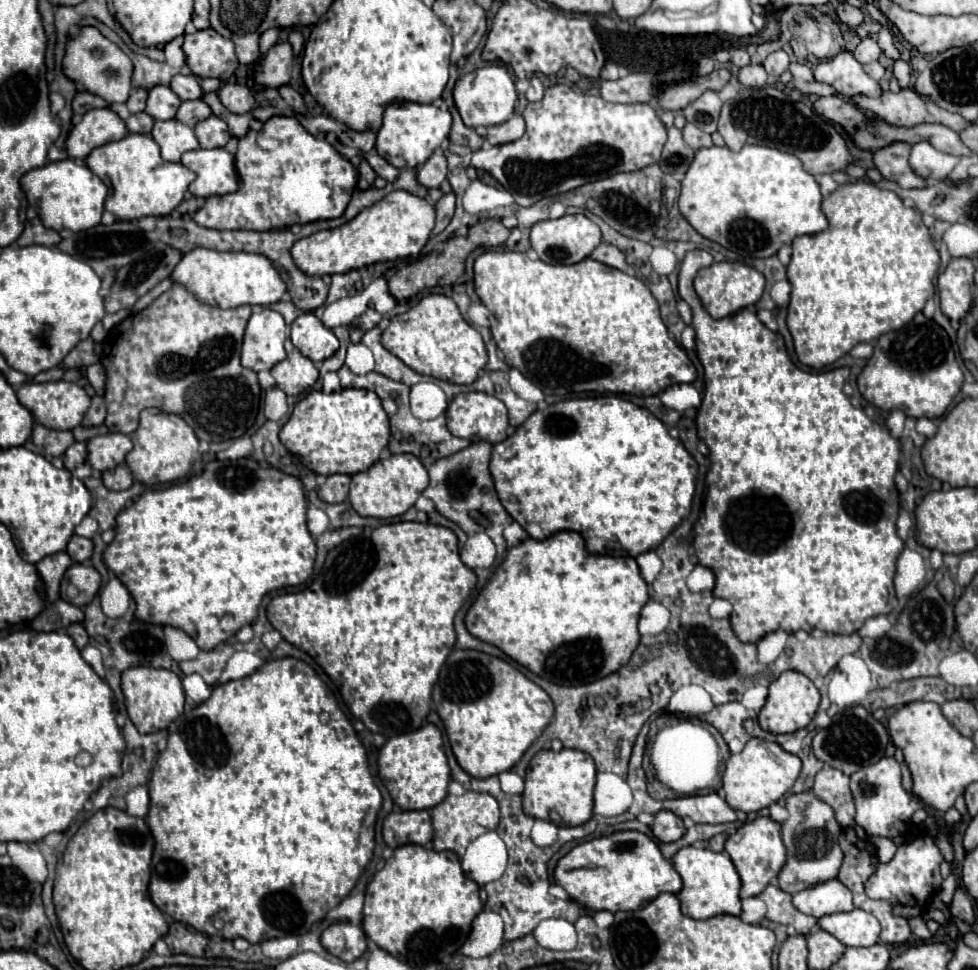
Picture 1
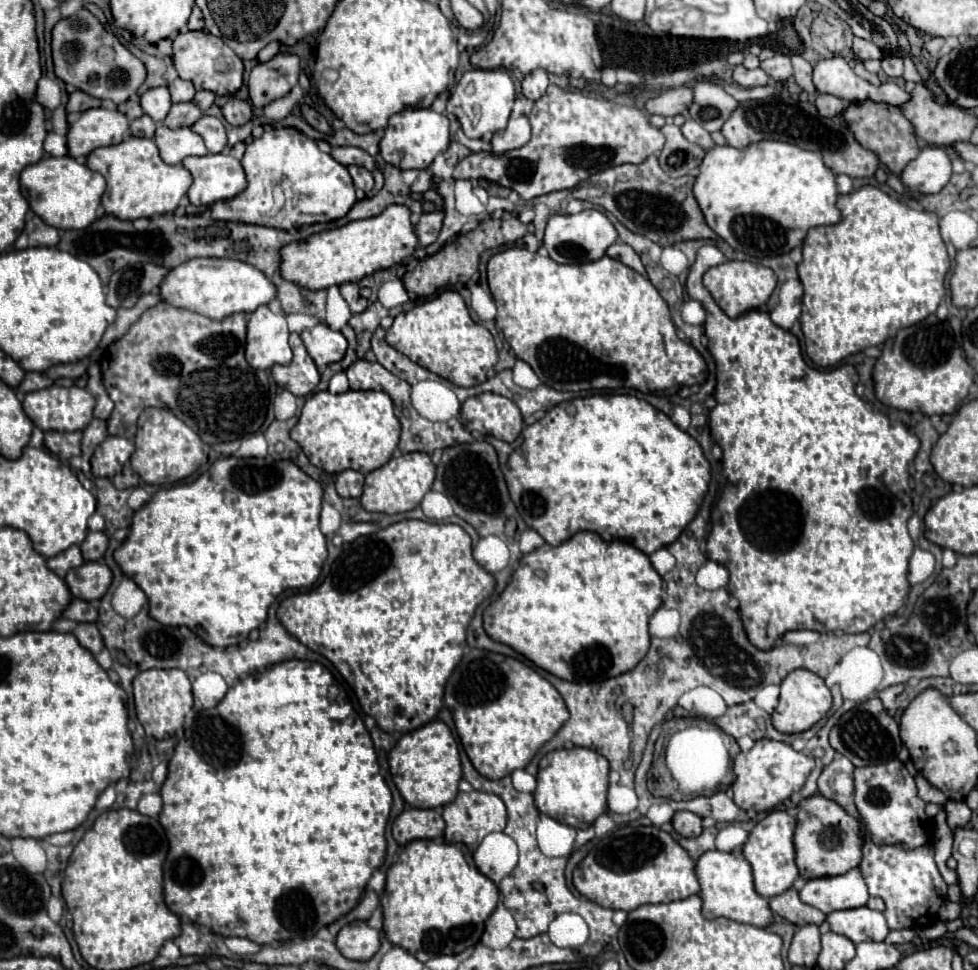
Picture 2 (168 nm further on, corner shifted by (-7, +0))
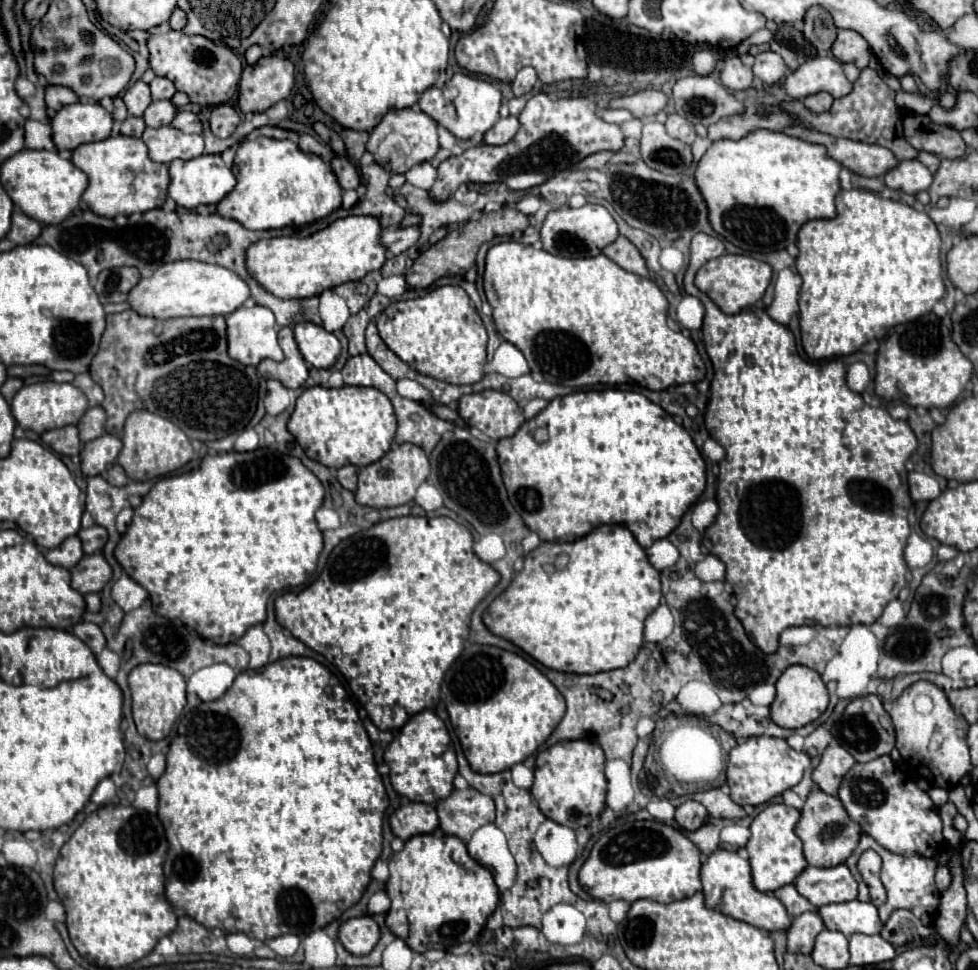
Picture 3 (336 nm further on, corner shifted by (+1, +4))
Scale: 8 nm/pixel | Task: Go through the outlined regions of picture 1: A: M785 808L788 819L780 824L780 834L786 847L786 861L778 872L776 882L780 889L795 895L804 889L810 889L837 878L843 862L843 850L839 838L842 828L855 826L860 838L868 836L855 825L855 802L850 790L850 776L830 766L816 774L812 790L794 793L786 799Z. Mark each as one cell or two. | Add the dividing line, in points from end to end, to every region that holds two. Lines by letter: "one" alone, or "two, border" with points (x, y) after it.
A: two, border (811, 791), (833, 810), (835, 819), (843, 827)

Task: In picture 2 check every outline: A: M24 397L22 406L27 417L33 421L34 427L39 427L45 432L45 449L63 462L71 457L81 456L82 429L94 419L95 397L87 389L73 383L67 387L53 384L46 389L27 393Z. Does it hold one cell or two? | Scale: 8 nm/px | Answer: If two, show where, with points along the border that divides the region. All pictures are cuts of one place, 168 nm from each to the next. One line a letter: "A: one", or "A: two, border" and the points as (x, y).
A: two, border (81, 430), (47, 430), (45, 432)

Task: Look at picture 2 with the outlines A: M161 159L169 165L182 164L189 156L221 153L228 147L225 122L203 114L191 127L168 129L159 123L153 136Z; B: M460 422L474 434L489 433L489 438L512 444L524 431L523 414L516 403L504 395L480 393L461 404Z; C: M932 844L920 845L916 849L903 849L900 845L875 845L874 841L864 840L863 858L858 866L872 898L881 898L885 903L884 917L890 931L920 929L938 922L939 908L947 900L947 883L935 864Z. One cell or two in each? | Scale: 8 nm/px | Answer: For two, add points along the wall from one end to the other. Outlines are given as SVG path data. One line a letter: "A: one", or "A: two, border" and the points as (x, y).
A: two, border (189, 128), (202, 139), (209, 152)
B: one
C: one

